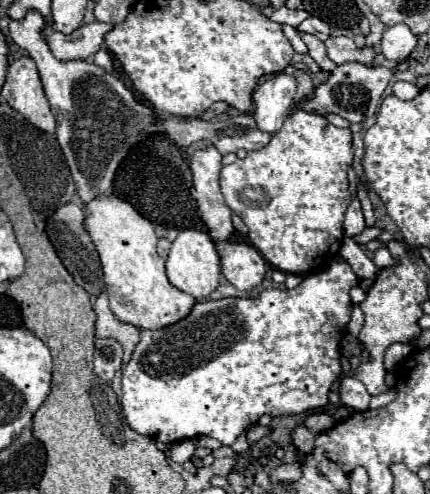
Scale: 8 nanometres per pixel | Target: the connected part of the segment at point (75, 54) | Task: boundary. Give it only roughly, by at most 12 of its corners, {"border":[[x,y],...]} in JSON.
{"border":[[92,22],[64,36],[48,34],[58,60],[96,54],[112,24]]}

